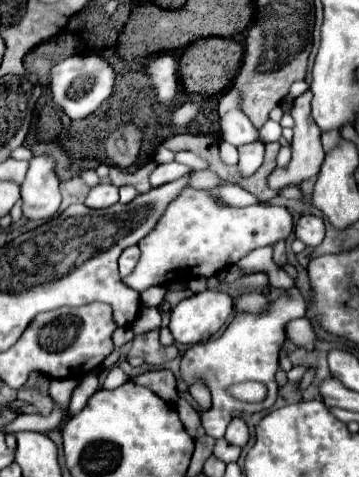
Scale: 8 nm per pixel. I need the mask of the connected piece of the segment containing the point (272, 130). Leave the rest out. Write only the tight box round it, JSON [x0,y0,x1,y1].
[259,120,282,143]

